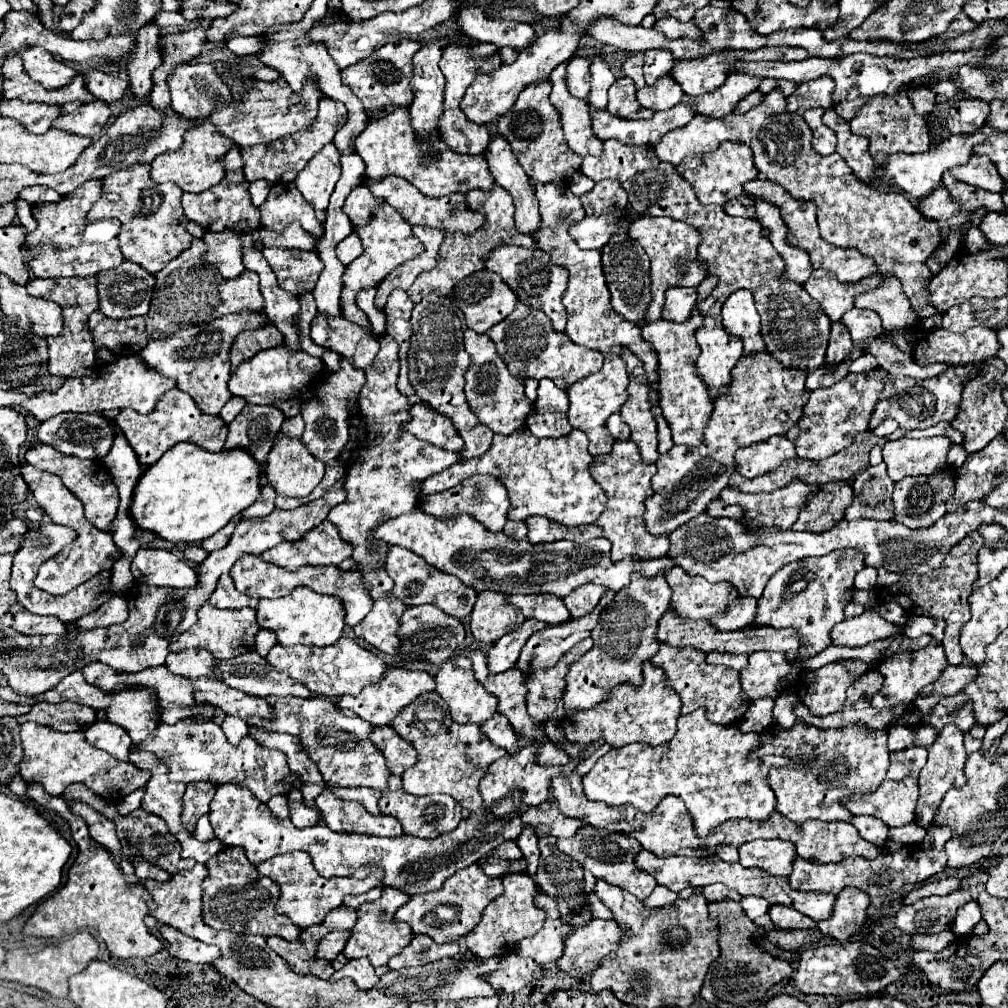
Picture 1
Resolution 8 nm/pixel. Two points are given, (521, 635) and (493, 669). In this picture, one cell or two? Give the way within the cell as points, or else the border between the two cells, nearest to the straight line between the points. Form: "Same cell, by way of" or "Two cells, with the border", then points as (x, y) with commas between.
Same cell, by way of (512, 648), (500, 660)

